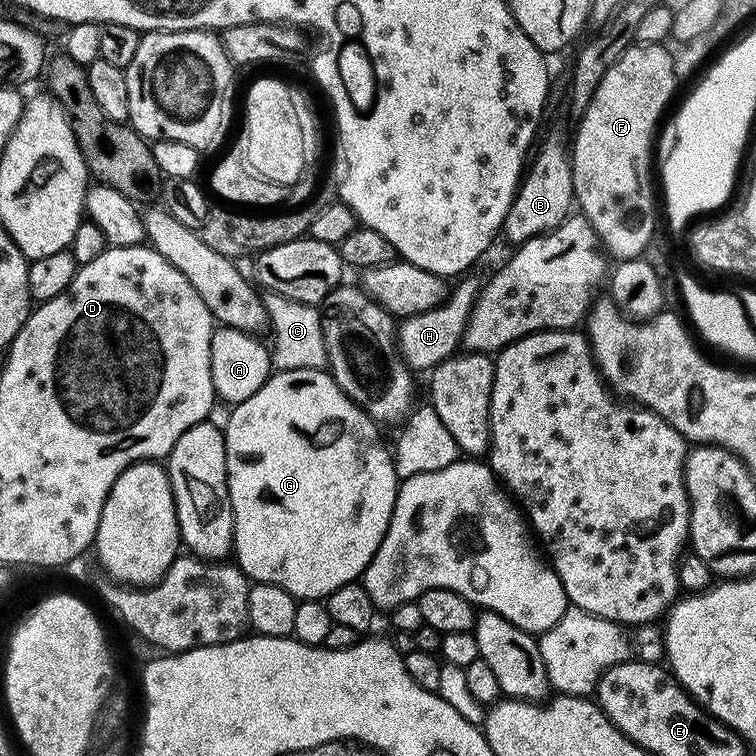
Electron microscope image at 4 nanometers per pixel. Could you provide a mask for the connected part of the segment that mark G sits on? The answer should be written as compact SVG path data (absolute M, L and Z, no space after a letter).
M324 370L273 371L264 385L250 398L231 409L229 424L222 429L226 442L226 466L228 467L228 501L232 504L234 518L234 560L240 565L249 581L276 584L297 601L324 600L339 587L359 581L366 566L374 558L378 546L388 529L394 510L398 479L393 464L393 453L384 449L380 441L381 429L371 420L363 408L345 394L331 375Z

